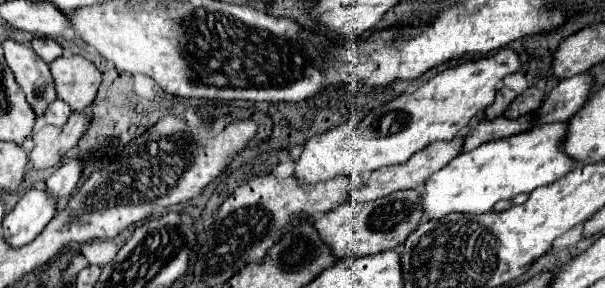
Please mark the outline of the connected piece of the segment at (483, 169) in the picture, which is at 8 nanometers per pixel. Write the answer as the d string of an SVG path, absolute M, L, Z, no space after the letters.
M544 124L542 128L530 128L516 136L492 140L490 144L478 146L474 152L458 154L424 182L420 192L424 220L440 220L452 212L490 212L500 200L510 200L522 192L530 194L540 186L560 180L560 176L574 168L574 160L566 160L566 154L558 148L562 128L566 128L566 124Z

